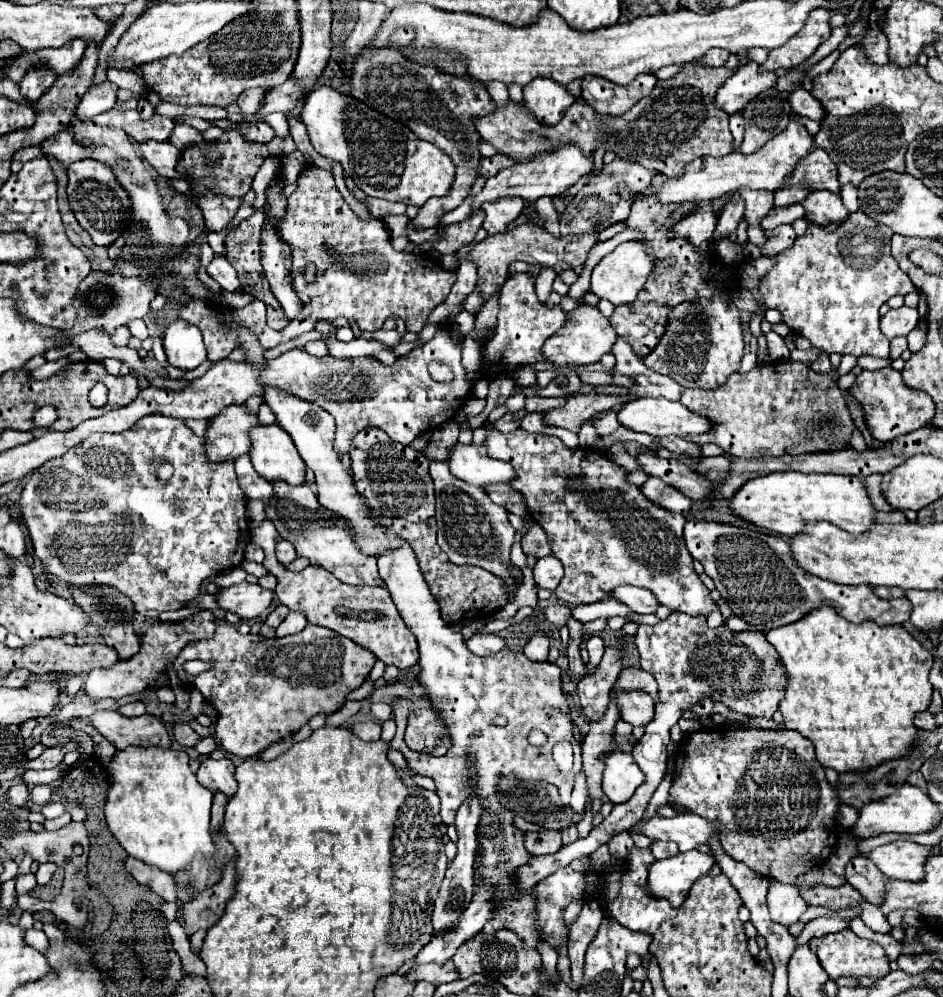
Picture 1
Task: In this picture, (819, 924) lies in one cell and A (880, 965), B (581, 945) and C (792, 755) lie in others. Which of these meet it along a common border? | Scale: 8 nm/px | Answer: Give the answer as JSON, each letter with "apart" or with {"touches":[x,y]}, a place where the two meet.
{"A":{"touches":[827,934]},"B":"apart","C":{"touches":[848,907]}}

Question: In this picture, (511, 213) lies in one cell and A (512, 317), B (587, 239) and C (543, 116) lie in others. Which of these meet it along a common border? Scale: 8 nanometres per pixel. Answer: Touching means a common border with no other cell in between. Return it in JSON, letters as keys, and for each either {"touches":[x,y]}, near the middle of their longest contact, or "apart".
{"A":"apart","B":{"touches":[498,233]},"C":"apart"}

